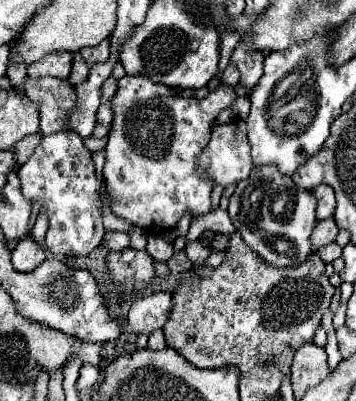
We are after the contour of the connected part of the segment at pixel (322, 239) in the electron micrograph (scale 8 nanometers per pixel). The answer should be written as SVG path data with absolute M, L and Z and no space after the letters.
M333 218L319 220L315 224L315 228L313 228L313 234L311 234L311 246L313 246L313 250L319 250L319 248L331 244L335 240L337 232L339 232L339 228L337 228L337 224L335 224Z

